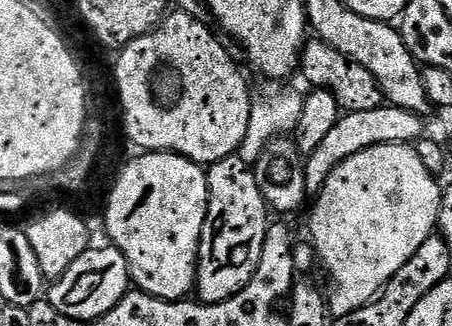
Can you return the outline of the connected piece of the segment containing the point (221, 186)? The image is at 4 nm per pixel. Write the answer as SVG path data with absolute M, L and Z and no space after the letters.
M231 156L213 163L206 179L210 189L210 211L206 214L206 227L202 229L202 243L198 245L198 280L196 298L199 302L216 304L234 298L254 279L262 263L266 232L272 225L266 197L260 192L251 163L240 156Z

